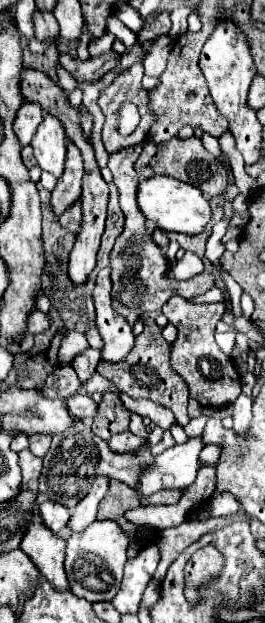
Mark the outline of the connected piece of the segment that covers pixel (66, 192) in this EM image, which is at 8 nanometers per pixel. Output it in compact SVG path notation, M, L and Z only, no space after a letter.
M68 142L68 156L66 156L66 170L62 178L58 178L56 188L52 190L50 206L56 216L66 212L82 194L82 176L84 176L84 166L82 166L82 154L74 146L74 142Z

